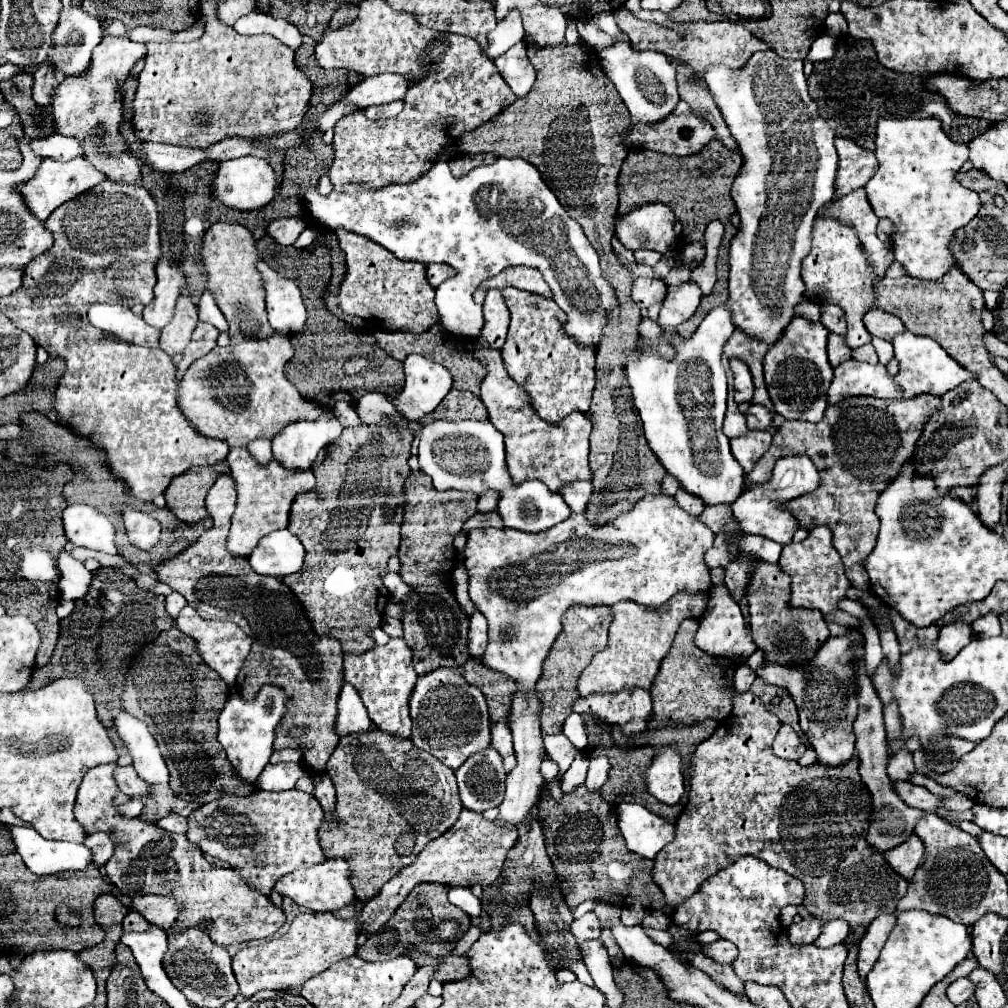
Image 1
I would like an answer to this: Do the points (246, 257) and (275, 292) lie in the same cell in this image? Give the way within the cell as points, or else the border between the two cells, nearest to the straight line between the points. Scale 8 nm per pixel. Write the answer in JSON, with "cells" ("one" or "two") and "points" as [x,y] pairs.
{"cells":"two","points":[[261,260],[258,261],[256,269],[260,272],[264,282],[267,318],[275,332]]}

